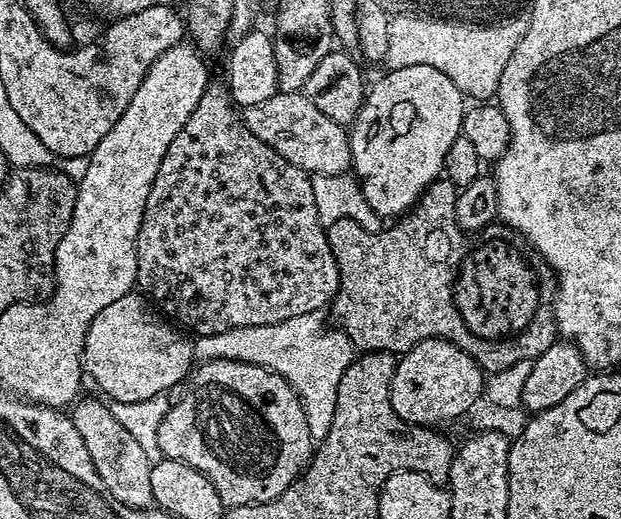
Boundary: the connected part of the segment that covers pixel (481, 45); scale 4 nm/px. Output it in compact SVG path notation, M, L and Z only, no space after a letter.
M525 18L510 21L510 24L507 24L504 28L491 29L472 29L471 27L459 27L458 24L431 24L421 20L402 19L398 20L397 24L394 24L392 30L388 30L388 54L385 56L384 60L390 68L403 68L404 66L436 66L436 70L444 70L444 74L448 74L448 78L452 78L452 82L456 82L456 86L462 91L463 97L470 98L470 96L475 96L473 98L475 101L486 102L497 93L498 87L500 86L500 74L504 74L504 66L508 66L508 58L512 58L516 46L520 46L520 38L524 38L524 34L528 30L529 25L530 21Z

